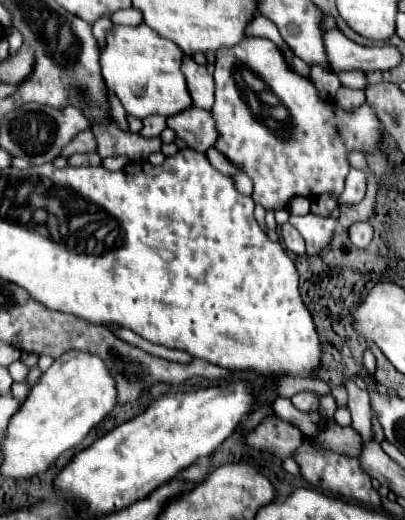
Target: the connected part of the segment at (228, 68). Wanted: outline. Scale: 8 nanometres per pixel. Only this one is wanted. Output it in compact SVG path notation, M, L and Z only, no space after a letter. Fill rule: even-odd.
M246 38L244 42L240 42L238 46L230 48L230 50L222 50L218 56L216 56L216 70L214 70L214 82L216 82L216 102L210 110L212 118L214 118L214 124L216 124L216 130L218 130L218 138L216 138L216 144L214 148L224 154L240 172L244 172L246 176L250 176L250 180L254 182L254 192L252 192L252 198L256 204L260 204L264 210L270 210L270 212L276 212L276 210L282 210L288 206L288 202L294 198L294 196L306 196L306 198L312 198L312 196L320 196L320 194L332 194L332 196L340 196L342 190L344 190L344 180L346 180L346 174L350 172L350 162L348 162L348 154L350 152L362 152L362 154L376 154L378 152L378 144L380 144L380 122L374 114L374 110L368 106L368 102L364 102L362 106L358 106L356 110L342 110L338 108L334 102L328 102L320 96L320 90L314 86L314 82L310 78L304 78L300 74L296 74L288 62L284 60L282 52L278 50L278 46L268 40L268 38Z

